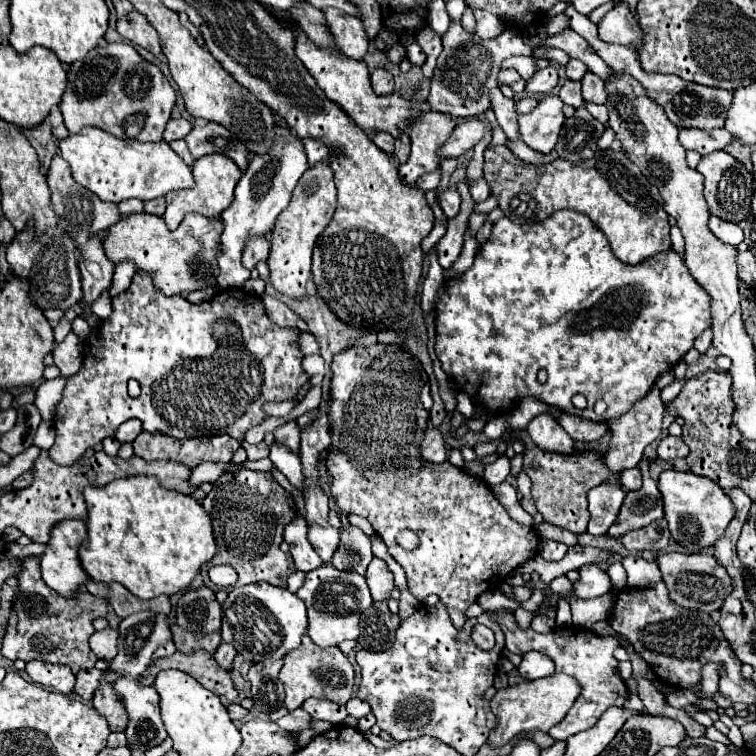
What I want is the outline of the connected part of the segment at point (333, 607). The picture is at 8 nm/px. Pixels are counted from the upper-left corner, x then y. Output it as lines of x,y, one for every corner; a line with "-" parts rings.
323,564
317,570
311,570
307,574
305,584
297,590
297,596
307,606
307,614
309,614
307,634
321,648
337,646
343,640
355,640
359,636
361,612
373,604
365,576
337,570
331,564

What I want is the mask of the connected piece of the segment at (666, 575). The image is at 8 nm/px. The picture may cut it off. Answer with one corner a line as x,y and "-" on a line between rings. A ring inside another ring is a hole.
669,552
669,554
657,556
657,564
663,574
663,582
667,584
669,598
683,608
693,608
693,610
703,610
703,612
719,610
723,600
733,590
727,570
723,566
719,566
713,556
707,556
707,554
689,554
687,556
687,554
679,554
679,552

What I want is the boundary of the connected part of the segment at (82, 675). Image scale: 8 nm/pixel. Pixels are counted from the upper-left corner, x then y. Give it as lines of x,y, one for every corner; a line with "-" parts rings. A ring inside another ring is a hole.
89,668
89,670
81,670
77,674
77,684
75,684
75,694
79,694
83,700
91,700
99,682
103,678
103,672
97,668

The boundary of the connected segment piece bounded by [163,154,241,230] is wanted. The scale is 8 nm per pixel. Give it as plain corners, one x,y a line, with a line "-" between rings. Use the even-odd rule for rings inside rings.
211,154
211,156
195,160
193,178
195,178
193,188
175,190
175,192
167,194
167,210
165,210
163,218
171,230
175,230
181,224
181,220
185,218
185,214
189,214
189,212
195,212
195,214
201,214
207,218
219,218
221,212
225,208
229,208
233,202
233,190
241,178
241,170
231,158
225,158
223,154

